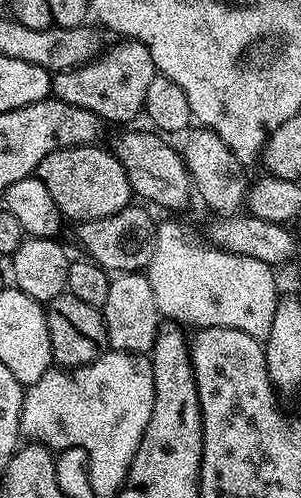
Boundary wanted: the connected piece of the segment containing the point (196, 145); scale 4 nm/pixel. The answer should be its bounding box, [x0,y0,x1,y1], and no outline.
[182,129,250,216]

